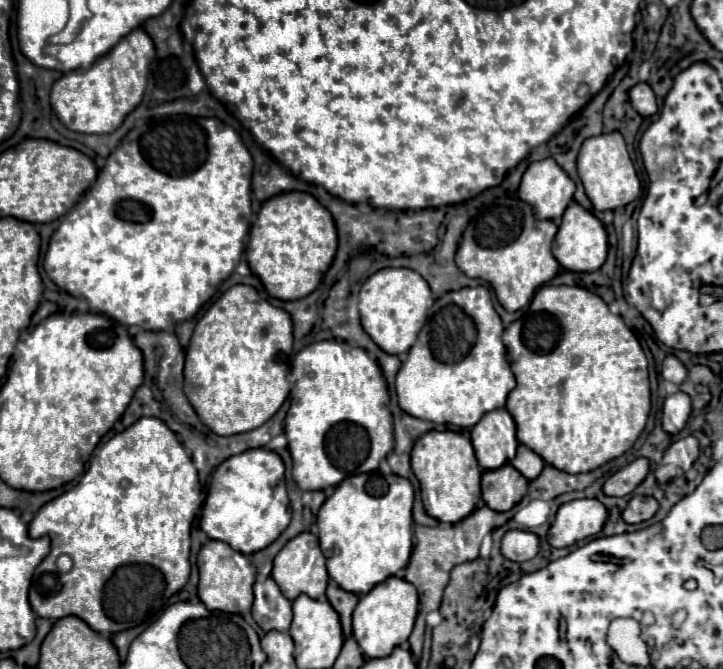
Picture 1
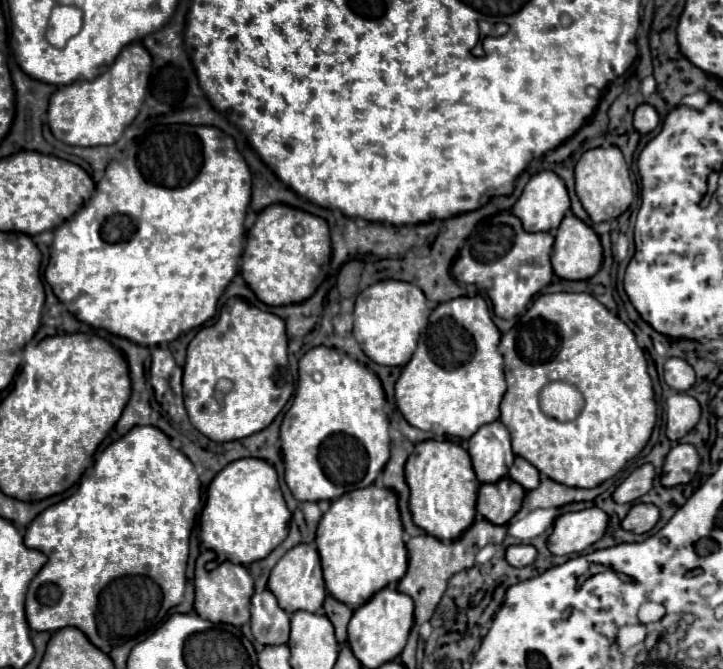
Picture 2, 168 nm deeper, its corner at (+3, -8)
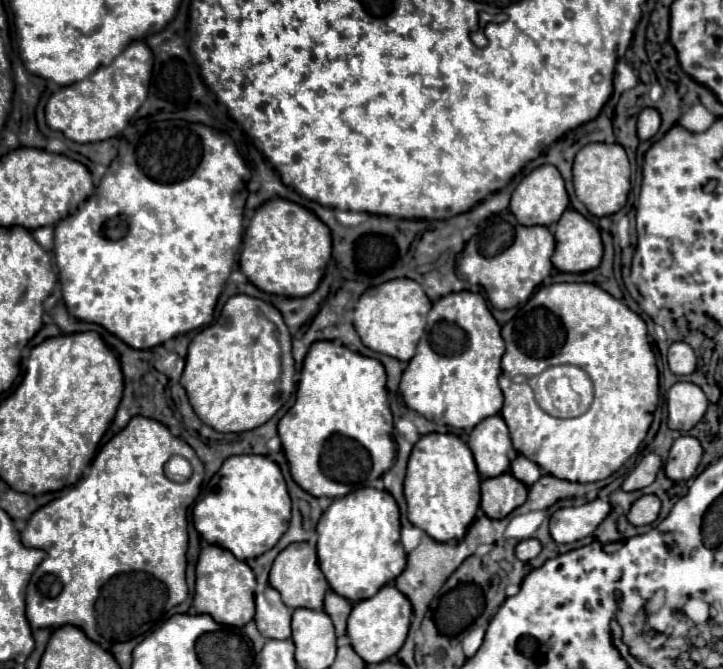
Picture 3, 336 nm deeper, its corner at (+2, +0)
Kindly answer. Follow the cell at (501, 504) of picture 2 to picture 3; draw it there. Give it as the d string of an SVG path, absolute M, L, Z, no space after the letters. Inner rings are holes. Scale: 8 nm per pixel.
M510 473L492 477L492 479L484 479L482 481L482 511L490 517L490 519L504 519L508 517L516 507L524 505L528 495L528 487L524 483L520 483L516 477L512 477Z

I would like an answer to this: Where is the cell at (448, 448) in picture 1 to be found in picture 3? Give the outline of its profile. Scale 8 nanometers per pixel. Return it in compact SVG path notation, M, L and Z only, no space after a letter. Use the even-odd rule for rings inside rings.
M428 433L422 435L420 441L414 445L410 461L408 461L408 473L404 479L404 497L408 503L408 521L422 531L426 531L434 541L448 543L452 539L462 539L470 527L470 523L476 520L476 512L480 507L480 473L476 471L476 463L472 457L470 447L454 433Z

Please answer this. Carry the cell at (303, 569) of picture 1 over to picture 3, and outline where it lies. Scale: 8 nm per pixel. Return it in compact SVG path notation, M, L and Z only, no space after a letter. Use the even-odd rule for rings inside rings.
M292 543L284 551L280 551L280 555L274 559L270 569L270 585L282 595L282 601L286 607L322 609L324 593L328 591L328 581L324 579L318 567L316 549L312 549L308 543Z

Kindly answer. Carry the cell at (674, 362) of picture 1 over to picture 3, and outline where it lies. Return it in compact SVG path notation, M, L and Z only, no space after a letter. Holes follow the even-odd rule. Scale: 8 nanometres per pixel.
M672 343L668 349L668 367L674 375L690 375L696 369L696 353L694 349L684 343Z

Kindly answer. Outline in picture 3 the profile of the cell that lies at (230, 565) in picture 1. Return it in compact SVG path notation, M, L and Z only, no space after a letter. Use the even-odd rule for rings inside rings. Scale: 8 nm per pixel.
M208 545L200 551L200 559L196 563L196 593L194 593L194 609L196 613L206 613L216 619L216 623L224 623L230 627L244 627L252 621L255 614L256 577L252 569L238 561L230 551Z

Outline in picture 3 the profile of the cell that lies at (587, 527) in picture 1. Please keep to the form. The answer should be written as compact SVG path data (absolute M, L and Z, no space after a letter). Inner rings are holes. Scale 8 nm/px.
M602 499L578 507L564 507L550 517L550 535L556 543L574 543L588 537L610 513L610 503Z

